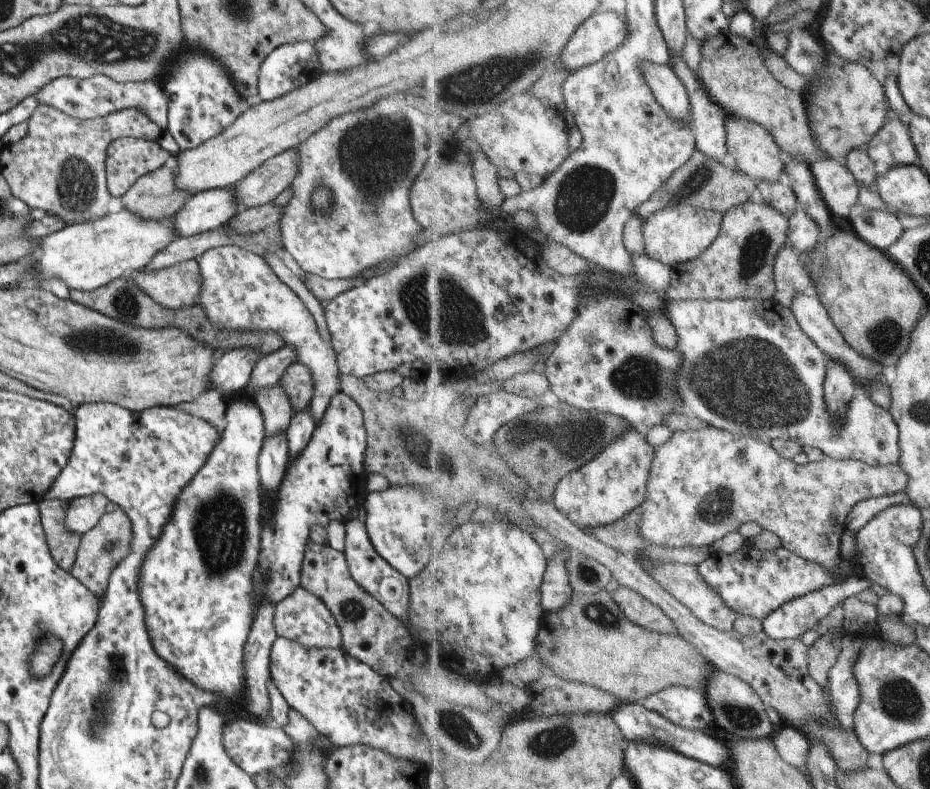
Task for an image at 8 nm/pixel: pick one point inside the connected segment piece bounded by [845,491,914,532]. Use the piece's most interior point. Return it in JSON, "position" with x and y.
{"position":[867,510]}

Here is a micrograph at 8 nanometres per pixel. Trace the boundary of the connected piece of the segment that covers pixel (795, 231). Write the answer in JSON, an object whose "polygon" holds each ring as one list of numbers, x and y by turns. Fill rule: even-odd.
{"polygon":[[801,208,795,210,795,214,790,218,789,234,787,234,789,244,797,253,806,254,815,250,815,246,820,243,819,225,815,220]]}

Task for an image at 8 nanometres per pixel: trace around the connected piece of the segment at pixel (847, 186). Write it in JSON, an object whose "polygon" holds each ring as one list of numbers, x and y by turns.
{"polygon":[[819,160,811,166,815,184,833,215,849,217,851,208,859,204,859,184,842,160]]}

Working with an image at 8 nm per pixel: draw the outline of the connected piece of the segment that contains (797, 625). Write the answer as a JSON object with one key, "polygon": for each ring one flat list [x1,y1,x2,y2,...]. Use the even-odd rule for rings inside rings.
{"polygon":[[859,573,855,576,851,576,847,582,841,585,825,586,821,590,815,590,815,592,809,592,807,596,797,598,793,602,789,602,780,609,775,610,771,616,765,619,764,631,766,634,773,638,773,640,797,640,802,639,813,628,818,628,819,622,826,618,837,606,841,606,845,602,846,598,859,594,863,590,871,588,871,580,865,575]]}

